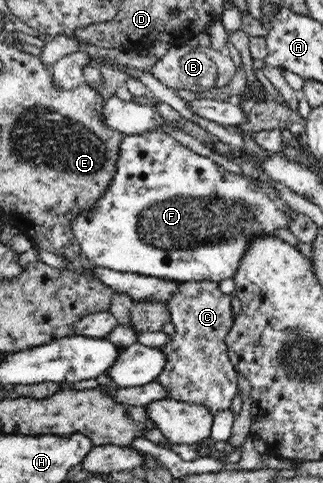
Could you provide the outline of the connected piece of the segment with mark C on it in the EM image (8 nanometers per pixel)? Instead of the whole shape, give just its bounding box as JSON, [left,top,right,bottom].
[154,282,238,419]

